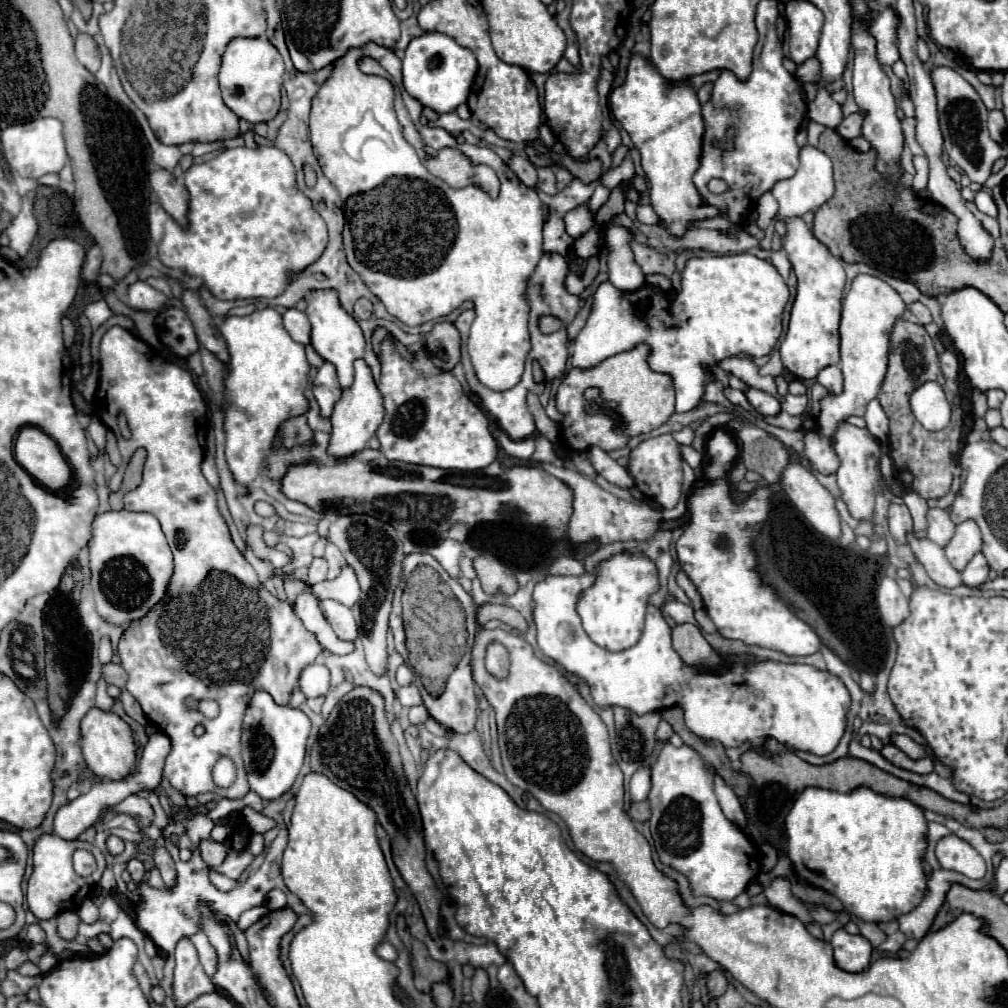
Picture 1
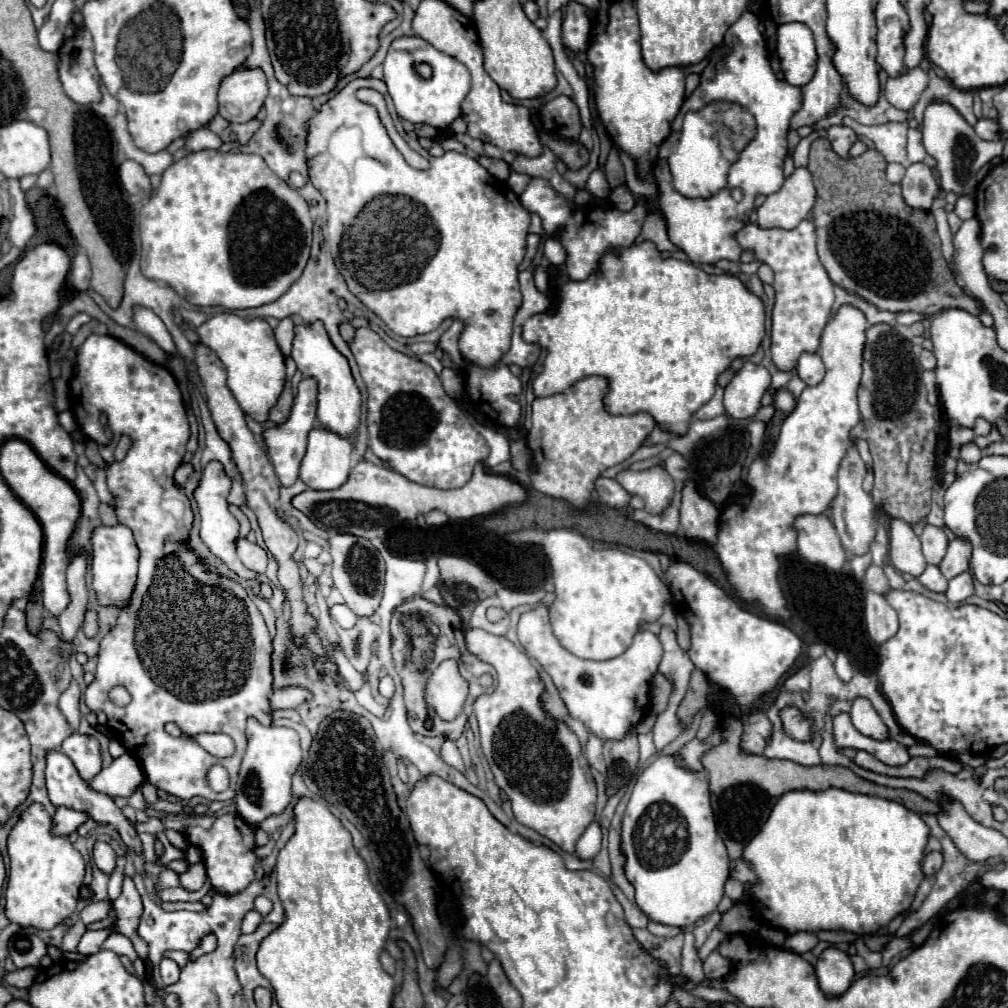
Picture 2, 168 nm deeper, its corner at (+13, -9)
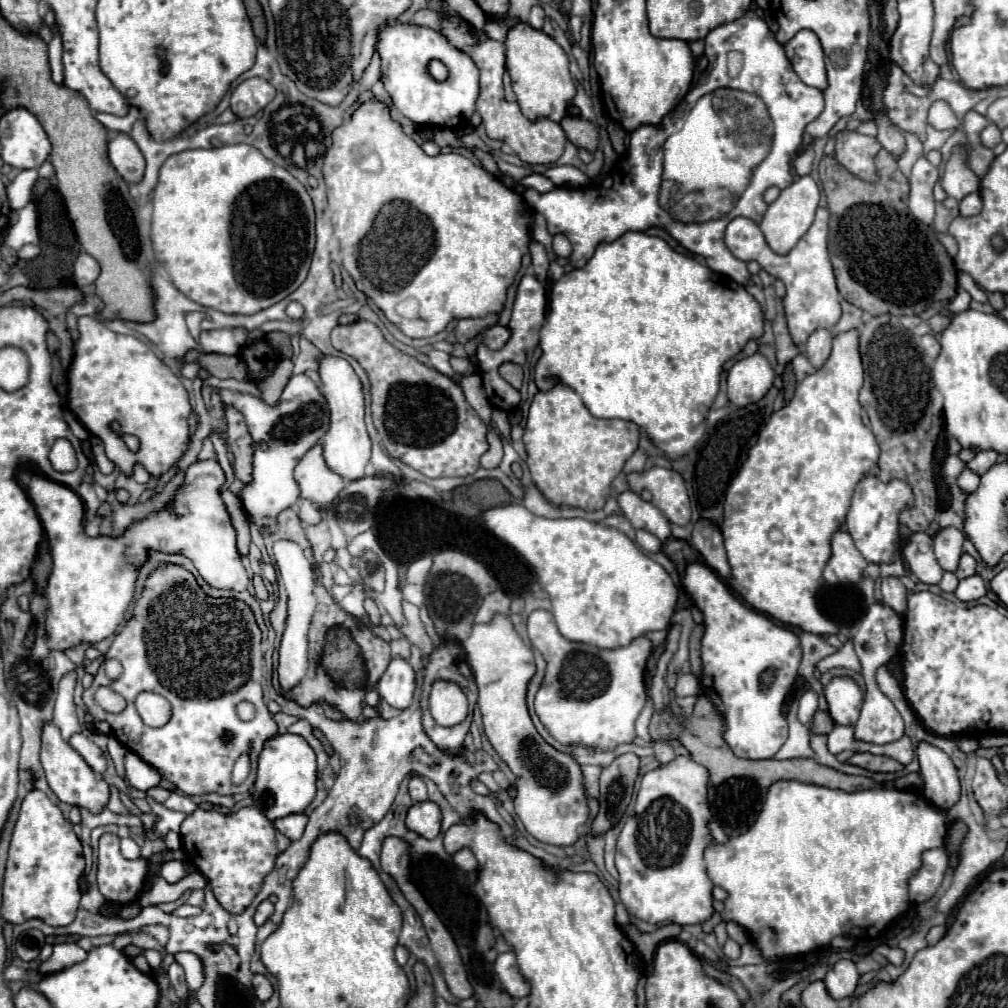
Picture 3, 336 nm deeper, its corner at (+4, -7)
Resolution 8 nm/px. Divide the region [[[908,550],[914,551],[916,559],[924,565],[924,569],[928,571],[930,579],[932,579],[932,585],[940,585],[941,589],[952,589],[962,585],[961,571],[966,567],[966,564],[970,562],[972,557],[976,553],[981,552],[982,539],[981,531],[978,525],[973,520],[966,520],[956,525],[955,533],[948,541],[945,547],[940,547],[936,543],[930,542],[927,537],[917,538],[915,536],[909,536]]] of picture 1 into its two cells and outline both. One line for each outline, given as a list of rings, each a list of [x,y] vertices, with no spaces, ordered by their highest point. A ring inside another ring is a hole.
[[[966,520],[956,525],[955,533],[943,547],[948,562],[961,572],[976,553],[981,552],[981,531],[973,520]]]
[[[909,536],[908,550],[914,551],[916,559],[924,565],[924,569],[928,571],[932,585],[940,585],[941,589],[952,589],[962,585],[961,572],[952,567],[951,563],[945,555],[943,547],[930,542],[927,537],[917,538]]]

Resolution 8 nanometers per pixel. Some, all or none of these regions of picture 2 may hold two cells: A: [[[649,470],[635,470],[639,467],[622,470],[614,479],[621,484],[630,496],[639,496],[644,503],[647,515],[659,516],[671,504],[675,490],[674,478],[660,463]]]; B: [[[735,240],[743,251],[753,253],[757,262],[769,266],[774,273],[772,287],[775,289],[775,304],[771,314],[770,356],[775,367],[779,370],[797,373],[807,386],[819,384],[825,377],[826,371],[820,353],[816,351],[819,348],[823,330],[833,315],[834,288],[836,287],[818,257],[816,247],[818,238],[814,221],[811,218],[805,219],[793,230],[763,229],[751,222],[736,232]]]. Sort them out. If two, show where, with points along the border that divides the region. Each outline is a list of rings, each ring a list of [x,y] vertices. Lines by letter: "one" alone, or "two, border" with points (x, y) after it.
A: one
B: two, border (815, 351), (804, 351), (797, 358), (794, 371)

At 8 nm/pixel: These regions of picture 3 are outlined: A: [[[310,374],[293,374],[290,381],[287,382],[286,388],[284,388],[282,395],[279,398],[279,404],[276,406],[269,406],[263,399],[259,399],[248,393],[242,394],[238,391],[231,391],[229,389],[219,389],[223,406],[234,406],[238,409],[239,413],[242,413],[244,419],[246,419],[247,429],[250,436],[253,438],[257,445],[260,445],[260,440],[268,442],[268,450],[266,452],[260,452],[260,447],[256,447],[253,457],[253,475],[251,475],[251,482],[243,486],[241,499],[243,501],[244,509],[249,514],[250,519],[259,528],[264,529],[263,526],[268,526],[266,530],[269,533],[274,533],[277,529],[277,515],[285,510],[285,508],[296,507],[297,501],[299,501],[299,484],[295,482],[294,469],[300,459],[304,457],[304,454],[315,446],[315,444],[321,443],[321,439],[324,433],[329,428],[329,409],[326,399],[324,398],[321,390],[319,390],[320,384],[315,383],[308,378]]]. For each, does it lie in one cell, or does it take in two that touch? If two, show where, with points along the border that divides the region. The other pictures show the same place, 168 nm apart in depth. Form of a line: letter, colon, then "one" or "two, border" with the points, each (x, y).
A: one

